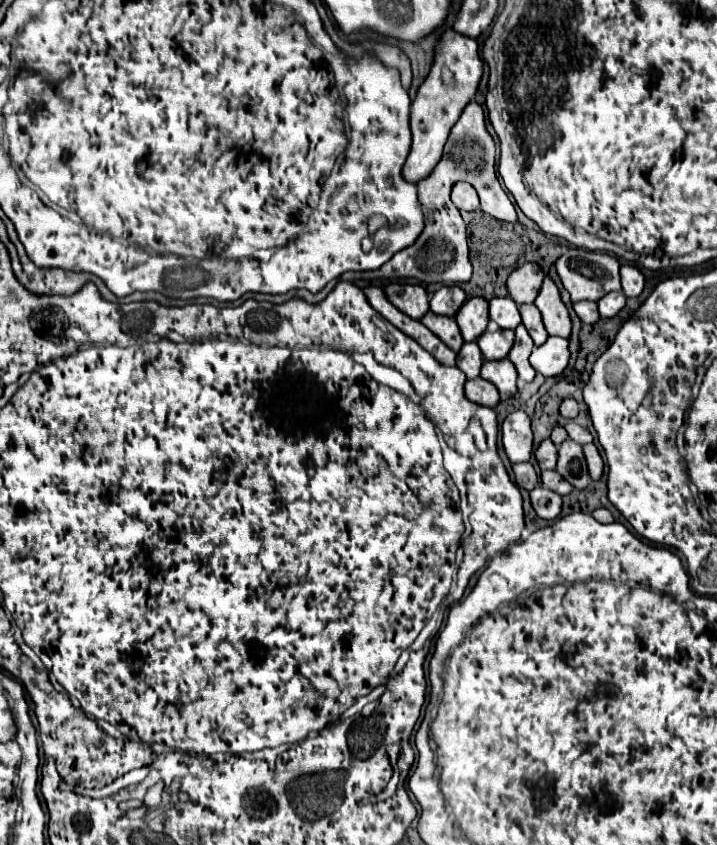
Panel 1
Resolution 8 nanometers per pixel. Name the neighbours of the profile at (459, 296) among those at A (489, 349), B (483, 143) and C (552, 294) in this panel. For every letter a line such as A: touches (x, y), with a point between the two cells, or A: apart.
A: apart
B: touches (452, 284)
C: apart

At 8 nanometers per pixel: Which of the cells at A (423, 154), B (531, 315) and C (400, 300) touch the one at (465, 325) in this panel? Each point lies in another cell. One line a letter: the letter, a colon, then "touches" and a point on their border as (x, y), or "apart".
A: apart
B: apart
C: apart

